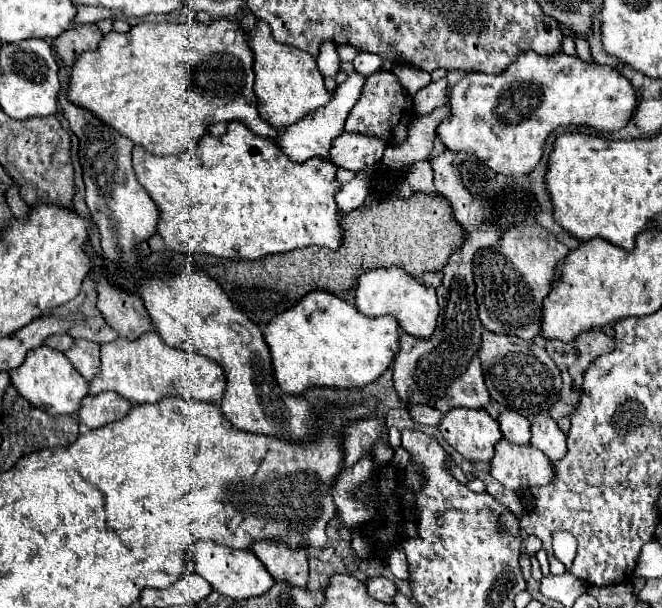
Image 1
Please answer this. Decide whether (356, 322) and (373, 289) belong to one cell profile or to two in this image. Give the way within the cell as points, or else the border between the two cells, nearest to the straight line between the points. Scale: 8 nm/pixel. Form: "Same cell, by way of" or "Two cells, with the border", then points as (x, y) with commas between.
Two cells, with the border (352, 301), (354, 305), (361, 311), (361, 314), (365, 314), (365, 316), (394, 316), (399, 321), (399, 324), (401, 325), (403, 332)

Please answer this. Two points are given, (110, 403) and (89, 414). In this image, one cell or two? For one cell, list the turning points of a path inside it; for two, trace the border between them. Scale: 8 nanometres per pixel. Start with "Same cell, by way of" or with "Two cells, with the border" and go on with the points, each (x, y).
Same cell, by way of (97, 405)

